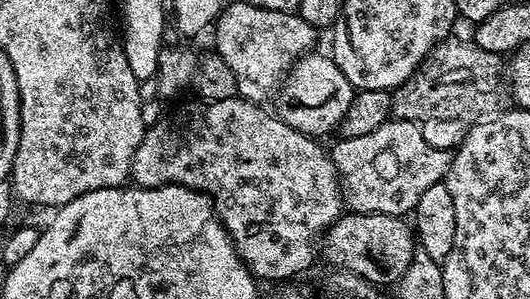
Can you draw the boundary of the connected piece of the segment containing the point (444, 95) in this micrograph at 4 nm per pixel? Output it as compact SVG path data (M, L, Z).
M472 39L441 40L425 56L425 61L417 67L411 78L403 82L392 93L393 116L398 120L462 120L465 126L472 126L490 116L498 116L511 108L511 84L507 79L507 68L501 65L502 57L496 52L483 50Z

